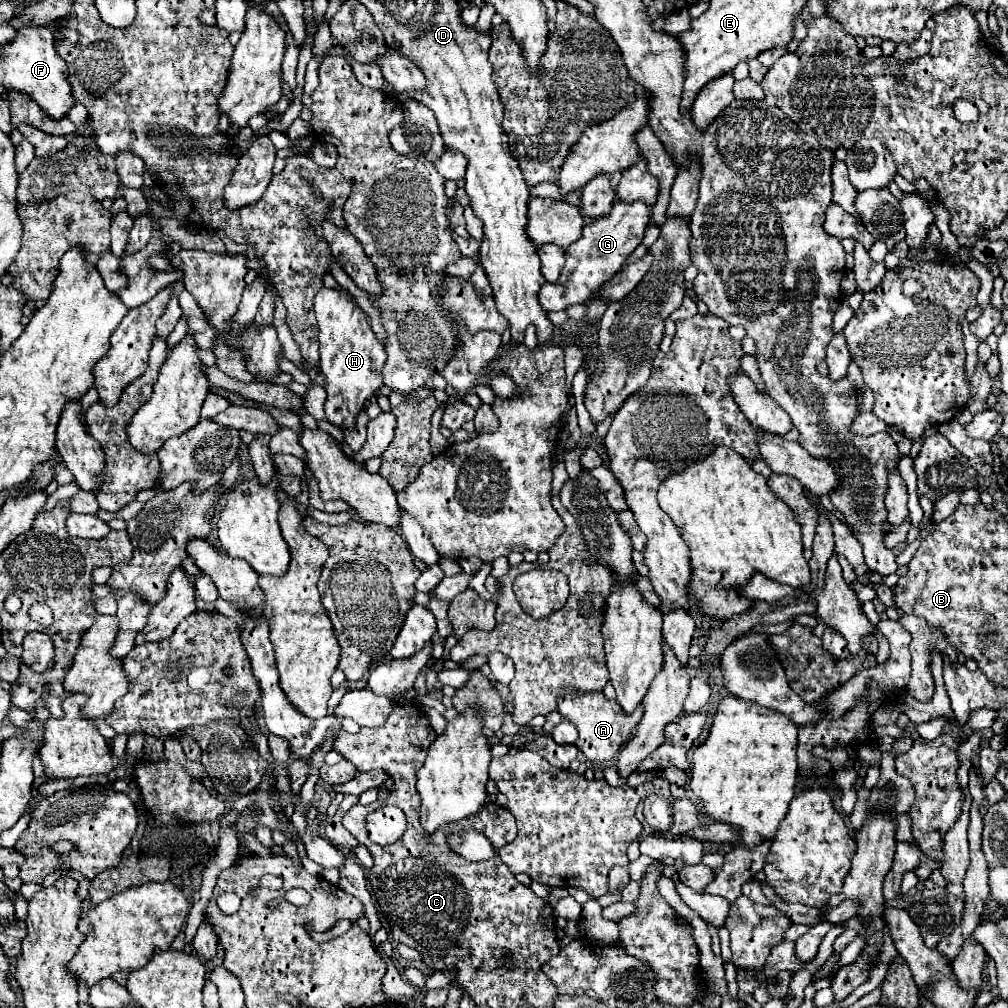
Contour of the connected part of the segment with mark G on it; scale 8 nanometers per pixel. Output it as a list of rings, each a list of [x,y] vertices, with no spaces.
[[[616,202],[608,216],[594,218],[582,228],[582,236],[566,248],[566,264],[558,282],[546,282],[540,288],[538,300],[546,312],[566,310],[574,304],[586,304],[594,298],[598,288],[610,280],[634,248],[642,242],[644,230],[650,224],[650,210],[644,202]]]

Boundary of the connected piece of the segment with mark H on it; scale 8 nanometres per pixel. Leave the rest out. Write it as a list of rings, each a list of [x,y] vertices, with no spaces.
[[[320,288],[314,298],[320,342],[320,372],[326,376],[326,418],[336,426],[352,426],[356,412],[362,412],[366,398],[382,386],[386,346],[372,332],[364,310],[344,288]]]

